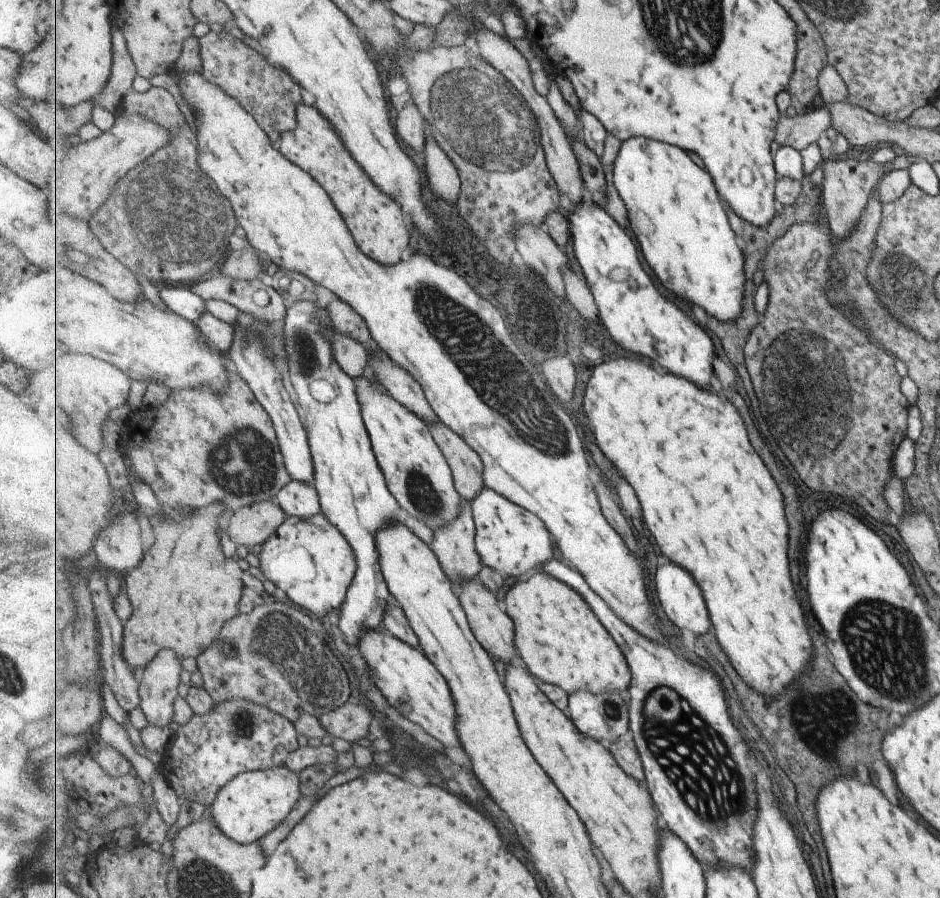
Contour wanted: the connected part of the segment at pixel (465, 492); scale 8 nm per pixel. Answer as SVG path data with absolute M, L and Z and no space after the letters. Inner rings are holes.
M442 421L428 424L433 439L439 444L452 468L456 490L471 504L484 487L484 465L479 454L466 441Z

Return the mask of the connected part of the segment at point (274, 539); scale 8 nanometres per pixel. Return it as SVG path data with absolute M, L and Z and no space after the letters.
M293 480L277 494L277 503L289 516L288 520L263 545L260 552L260 568L263 575L284 591L287 597L303 610L318 617L340 610L356 577L356 552L345 536L322 514L320 495L315 485Z

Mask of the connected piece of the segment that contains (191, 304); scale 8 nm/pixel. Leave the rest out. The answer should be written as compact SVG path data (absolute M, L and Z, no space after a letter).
M163 287L158 288L159 296L165 303L167 309L179 314L191 323L197 323L201 316L208 311L203 298L192 293L187 287Z

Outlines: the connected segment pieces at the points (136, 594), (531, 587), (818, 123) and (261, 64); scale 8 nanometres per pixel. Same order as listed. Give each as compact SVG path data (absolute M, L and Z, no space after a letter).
M221 502L215 506L209 506L207 510L195 510L193 516L185 518L185 520L169 520L167 518L167 510L165 516L160 516L159 528L155 526L154 531L155 542L144 553L143 561L135 566L125 576L126 593L132 603L132 615L126 621L124 626L125 642L123 642L123 656L125 660L135 668L147 669L156 657L161 653L161 650L173 650L183 658L198 659L205 650L212 646L217 638L220 638L221 630L229 621L236 618L240 614L240 601L243 598L241 595L241 580L233 578L227 574L225 570L225 556L221 550L221 542L217 536L217 522L223 516L223 506Z
M541 570L540 573L533 574L529 579L519 580L510 587L504 607L516 626L516 652L525 662L529 672L539 681L559 686L569 695L579 690L596 694L621 691L628 698L627 691L632 683L628 660L579 591L575 592L571 586Z
M824 107L813 108L808 113L797 113L793 118L783 116L779 120L777 143L800 151L817 141L829 127L829 114Z
M224 31L220 34L210 32L200 39L200 54L203 56L202 73L204 78L227 91L233 99L241 104L250 114L261 122L274 146L279 147L281 136L295 130L298 126L297 108L303 102L301 88L293 78L275 68L267 55L249 48L239 38Z

